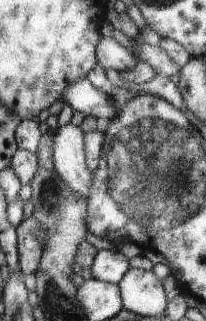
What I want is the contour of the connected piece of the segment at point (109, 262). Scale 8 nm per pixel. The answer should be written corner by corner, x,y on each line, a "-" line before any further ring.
115,249
98,250
91,266
95,279
115,284
119,284
129,270
131,270
129,260

